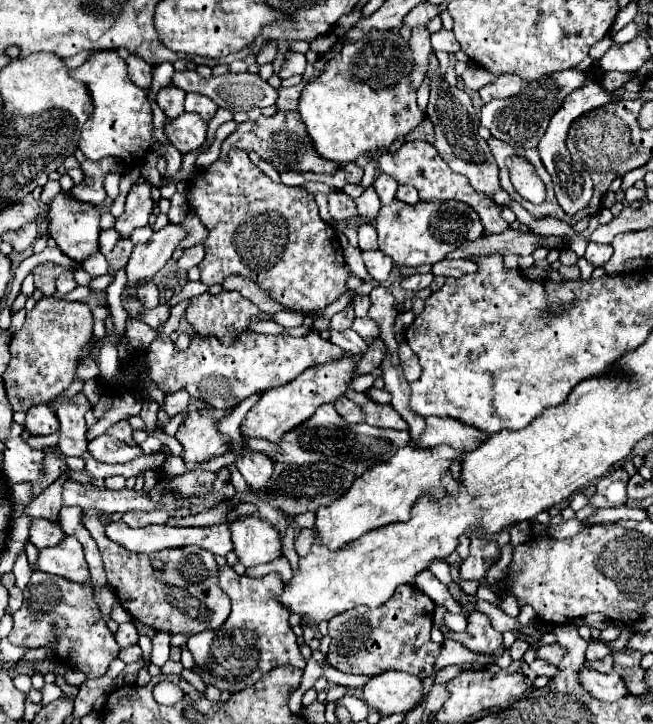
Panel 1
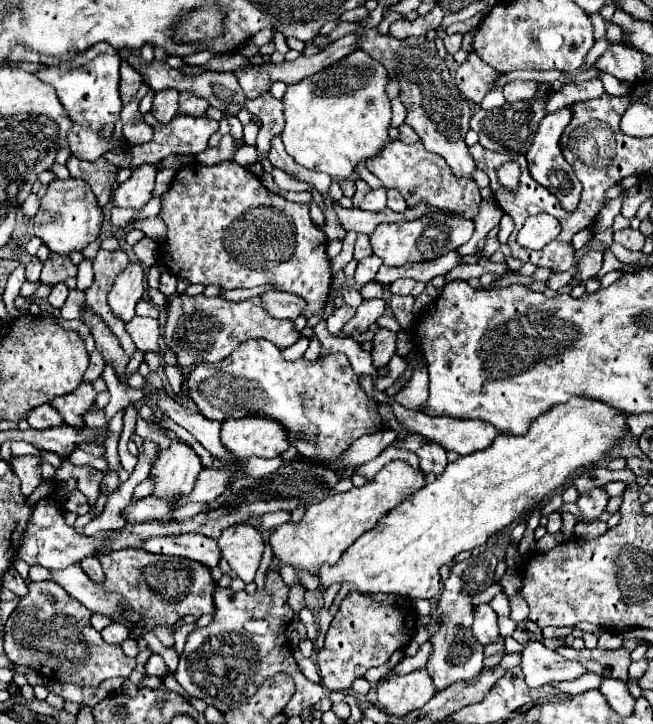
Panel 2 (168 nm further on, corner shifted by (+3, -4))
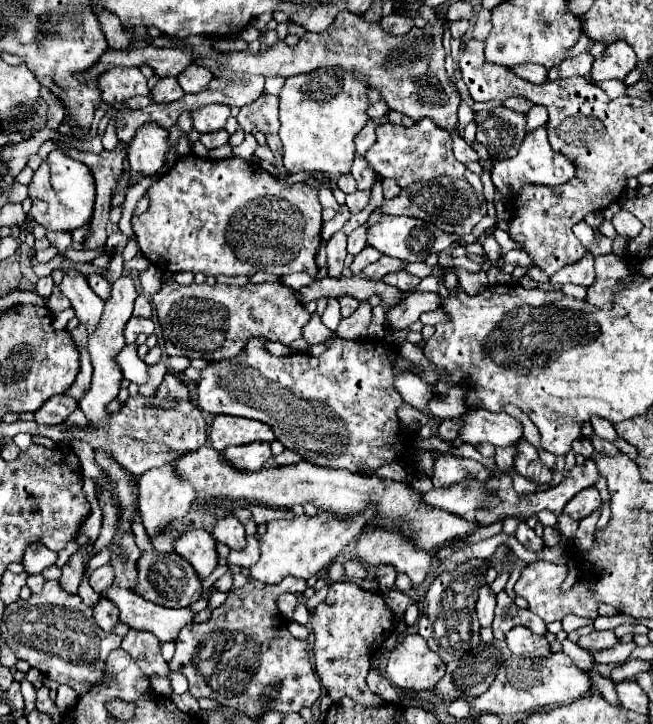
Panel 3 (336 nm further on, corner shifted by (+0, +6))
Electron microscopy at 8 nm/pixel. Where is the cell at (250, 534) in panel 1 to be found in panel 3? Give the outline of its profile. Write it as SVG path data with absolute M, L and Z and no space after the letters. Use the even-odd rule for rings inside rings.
M227 514L225 518L217 520L213 528L213 536L217 542L229 546L231 550L243 550L247 546L245 526L237 520L235 514Z

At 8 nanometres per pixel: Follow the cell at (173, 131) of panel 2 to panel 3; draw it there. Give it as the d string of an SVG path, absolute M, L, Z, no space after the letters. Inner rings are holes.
M209 104L209 106L201 106L199 110L191 112L193 118L193 128L199 134L207 134L207 132L217 132L225 128L225 122L229 118L229 108L225 104Z

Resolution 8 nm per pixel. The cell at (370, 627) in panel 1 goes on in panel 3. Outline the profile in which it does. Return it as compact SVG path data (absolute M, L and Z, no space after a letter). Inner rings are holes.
M349 580L335 582L329 586L327 598L313 610L311 630L315 636L315 670L331 700L337 702L347 696L357 704L381 706L385 700L369 690L365 676L371 668L371 656L395 630L395 614L387 608L385 596L381 592L367 592Z

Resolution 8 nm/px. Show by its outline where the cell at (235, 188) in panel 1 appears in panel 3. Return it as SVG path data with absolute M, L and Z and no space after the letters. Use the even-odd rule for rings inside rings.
M187 154L177 158L173 168L159 178L149 190L149 210L131 220L141 252L163 272L203 272L205 276L251 276L255 272L271 272L285 276L291 272L307 272L317 276L315 262L321 244L321 204L317 190L305 184L281 184L261 166L241 158L201 158Z

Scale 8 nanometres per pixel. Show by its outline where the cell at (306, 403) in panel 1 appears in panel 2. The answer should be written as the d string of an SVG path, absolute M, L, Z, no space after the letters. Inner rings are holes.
M240 418L222 422L222 446L234 458L276 458L288 450L286 430L270 418Z

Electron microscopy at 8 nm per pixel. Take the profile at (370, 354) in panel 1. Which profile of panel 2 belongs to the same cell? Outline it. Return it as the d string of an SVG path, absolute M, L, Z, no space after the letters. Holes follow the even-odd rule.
M380 328L374 336L374 348L372 348L374 368L386 366L394 356L394 352L396 352L396 332L388 328Z

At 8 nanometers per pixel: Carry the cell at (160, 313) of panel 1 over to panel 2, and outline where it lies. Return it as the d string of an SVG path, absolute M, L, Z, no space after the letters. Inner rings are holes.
M134 316L128 324L126 324L126 332L130 334L132 342L136 344L138 350L152 350L156 354L158 352L158 340L160 340L160 326L158 320L152 318L140 318Z

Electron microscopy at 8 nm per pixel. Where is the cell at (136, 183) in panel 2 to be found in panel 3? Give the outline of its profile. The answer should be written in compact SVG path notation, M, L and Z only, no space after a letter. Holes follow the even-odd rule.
M145 124L137 130L135 138L131 140L131 144L127 144L127 158L129 158L129 178L135 176L151 176L157 170L161 170L163 162L165 162L165 152L167 152L169 144L167 144L167 130L157 126L157 124Z

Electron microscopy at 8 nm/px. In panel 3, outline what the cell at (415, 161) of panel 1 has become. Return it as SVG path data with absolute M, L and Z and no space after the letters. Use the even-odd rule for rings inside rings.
M423 118L411 128L381 124L377 126L377 142L367 150L365 160L381 178L393 178L401 188L415 184L419 180L433 180L437 176L449 176L455 180L465 178L467 166L457 162L451 150L449 132L437 128L431 120Z

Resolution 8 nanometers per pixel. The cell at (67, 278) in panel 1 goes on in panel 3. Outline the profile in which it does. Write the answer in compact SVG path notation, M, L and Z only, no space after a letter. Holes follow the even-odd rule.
M53 286L53 294L49 296L47 300L47 306L53 310L53 312L61 312L65 308L69 308L69 300L65 300L65 296L61 296L61 290L57 286Z

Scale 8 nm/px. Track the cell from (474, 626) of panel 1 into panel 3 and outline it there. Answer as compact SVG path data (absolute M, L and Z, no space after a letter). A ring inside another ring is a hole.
M485 584L479 588L479 600L477 600L477 616L481 626L491 626L493 622L493 614L495 614L495 594L491 592L491 588Z

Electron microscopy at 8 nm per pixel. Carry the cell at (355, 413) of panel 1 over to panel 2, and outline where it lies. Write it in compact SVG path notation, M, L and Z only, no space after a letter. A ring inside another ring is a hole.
M246 340L234 350L230 358L218 362L218 366L206 366L206 364L196 366L190 372L188 392L194 404L198 406L198 412L202 412L208 420L224 422L230 418L246 418L246 416L276 420L278 424L284 426L284 430L288 432L288 444L294 446L300 456L316 464L334 466L334 472L340 478L352 478L352 474L356 472L354 466L348 468L336 466L336 462L350 448L350 444L364 434L374 434L384 428L384 420L378 414L378 402L364 392L364 388L360 386L360 376L354 374L346 354L326 356L314 362L308 362L304 358L296 362L286 362L280 350L272 342Z

